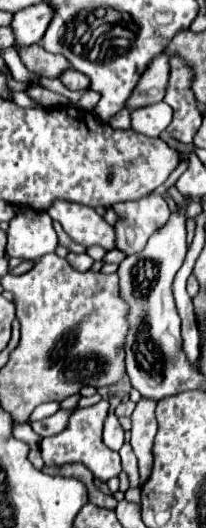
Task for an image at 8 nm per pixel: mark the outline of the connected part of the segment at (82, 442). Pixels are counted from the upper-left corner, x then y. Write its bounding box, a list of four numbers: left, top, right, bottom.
[40,399,120,481]

